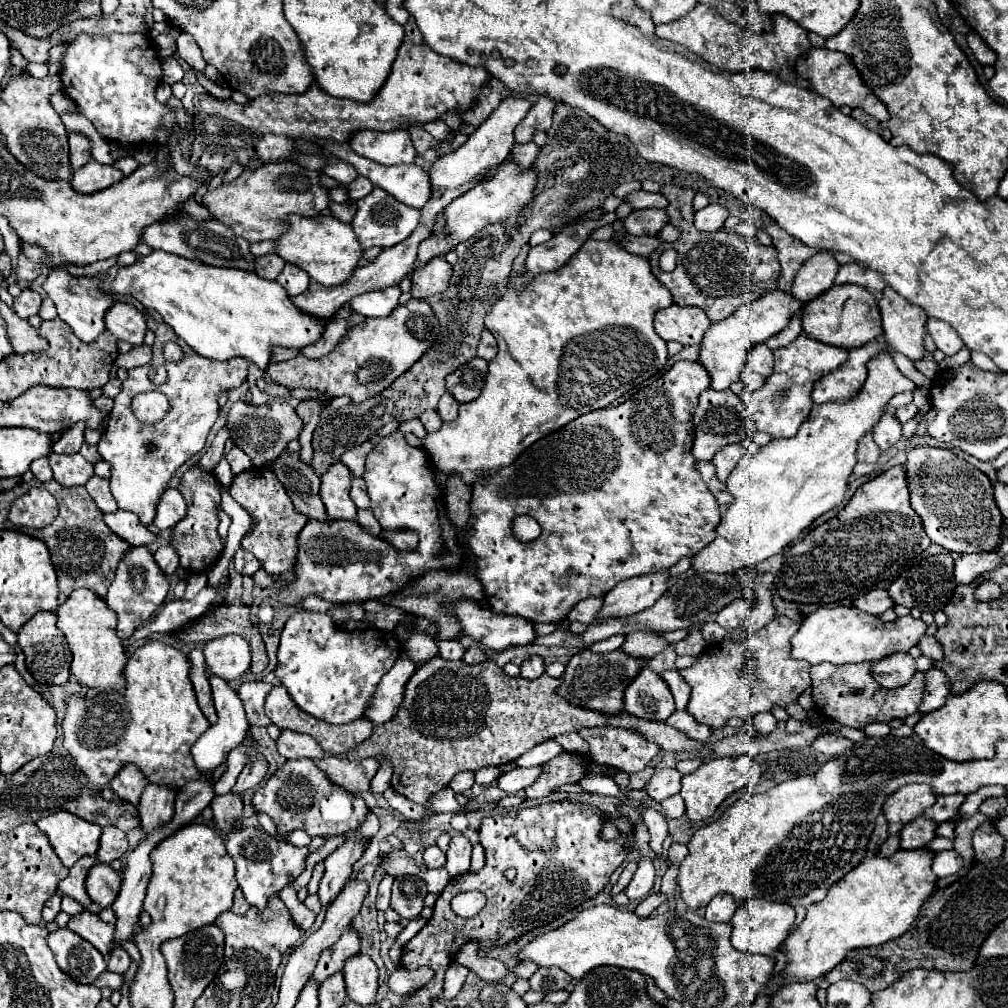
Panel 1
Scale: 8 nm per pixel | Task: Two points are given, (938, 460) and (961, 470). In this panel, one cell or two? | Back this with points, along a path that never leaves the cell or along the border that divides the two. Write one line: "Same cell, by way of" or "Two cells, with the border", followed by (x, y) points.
Same cell, by way of (947, 468)

